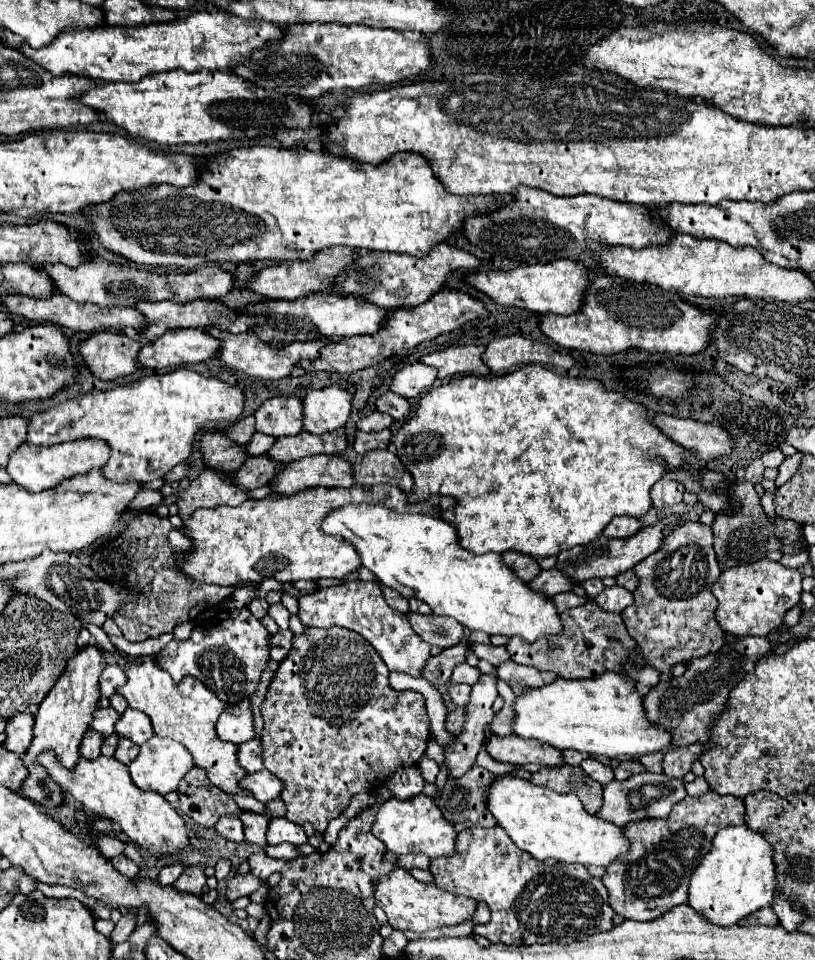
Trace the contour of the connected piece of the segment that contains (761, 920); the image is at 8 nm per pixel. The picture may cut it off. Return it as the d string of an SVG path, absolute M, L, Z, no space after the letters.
M767 906L767 908L759 908L759 910L757 910L757 912L753 912L751 916L743 918L739 924L743 924L743 926L751 926L751 924L777 926L777 924L779 924L779 920L775 920L775 912L773 912L773 908L771 908L771 906Z

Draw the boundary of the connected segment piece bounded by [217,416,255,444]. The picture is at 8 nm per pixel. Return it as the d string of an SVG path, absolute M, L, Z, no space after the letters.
M245 416L241 420L237 420L235 424L227 426L227 428L217 428L219 432L223 432L225 436L231 436L237 444L245 444L251 440L251 436L255 434L255 418L253 416Z

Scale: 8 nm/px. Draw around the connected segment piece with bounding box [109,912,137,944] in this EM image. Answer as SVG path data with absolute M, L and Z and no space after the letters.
M127 912L119 922L117 922L117 926L115 926L115 930L111 932L111 936L109 936L109 940L113 942L113 944L121 944L121 942L125 942L129 936L131 936L131 932L135 930L135 914L133 912Z

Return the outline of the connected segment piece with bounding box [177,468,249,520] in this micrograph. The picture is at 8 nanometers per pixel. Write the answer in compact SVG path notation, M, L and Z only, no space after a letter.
M207 468L197 480L191 482L189 488L179 494L177 504L181 520L187 520L187 516L191 516L191 512L197 508L217 508L223 504L239 506L245 500L249 500L247 492L233 486L225 472Z

